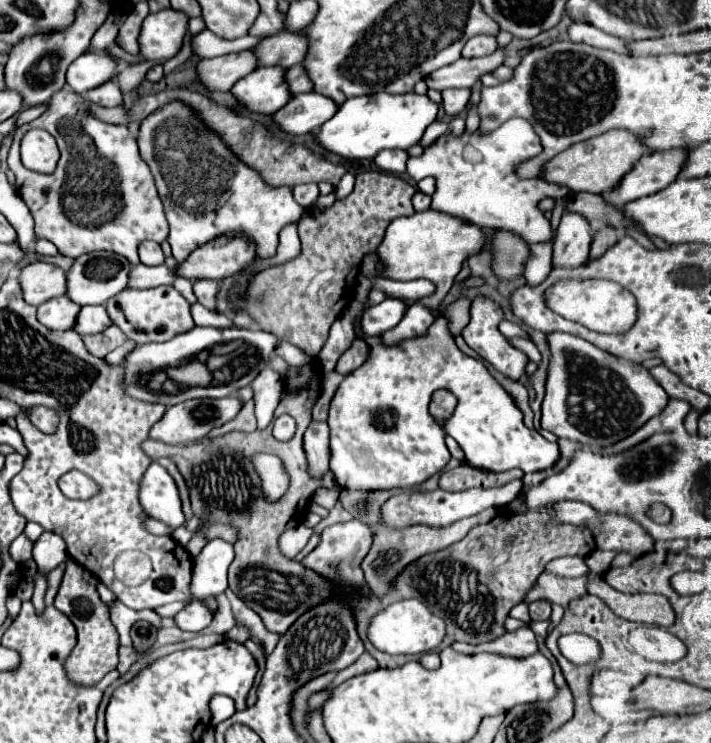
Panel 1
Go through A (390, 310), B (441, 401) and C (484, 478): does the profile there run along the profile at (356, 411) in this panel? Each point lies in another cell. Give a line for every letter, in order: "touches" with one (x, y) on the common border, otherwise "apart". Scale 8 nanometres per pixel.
A: touches (368, 334)
B: touches (453, 409)
C: touches (483, 469)

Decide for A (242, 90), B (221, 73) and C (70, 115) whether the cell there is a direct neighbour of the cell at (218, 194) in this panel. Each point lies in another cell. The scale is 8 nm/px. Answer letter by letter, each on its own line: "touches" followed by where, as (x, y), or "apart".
A: apart
B: apart
C: touches (154, 183)

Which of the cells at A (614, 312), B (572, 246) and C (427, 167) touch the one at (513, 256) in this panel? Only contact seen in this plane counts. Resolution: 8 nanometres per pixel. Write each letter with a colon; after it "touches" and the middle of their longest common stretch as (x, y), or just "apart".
A: apart
B: apart
C: touches (516, 233)

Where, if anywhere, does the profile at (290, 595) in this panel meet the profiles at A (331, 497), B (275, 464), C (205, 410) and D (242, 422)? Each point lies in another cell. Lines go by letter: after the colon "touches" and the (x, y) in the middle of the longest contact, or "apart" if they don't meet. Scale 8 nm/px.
A: touches (324, 487)
B: touches (259, 476)
C: touches (176, 444)
D: touches (231, 431)

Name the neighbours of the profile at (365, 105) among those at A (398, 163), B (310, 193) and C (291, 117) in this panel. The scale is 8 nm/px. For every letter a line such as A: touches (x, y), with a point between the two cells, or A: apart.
A: touches (389, 149)
B: apart
C: touches (327, 120)

